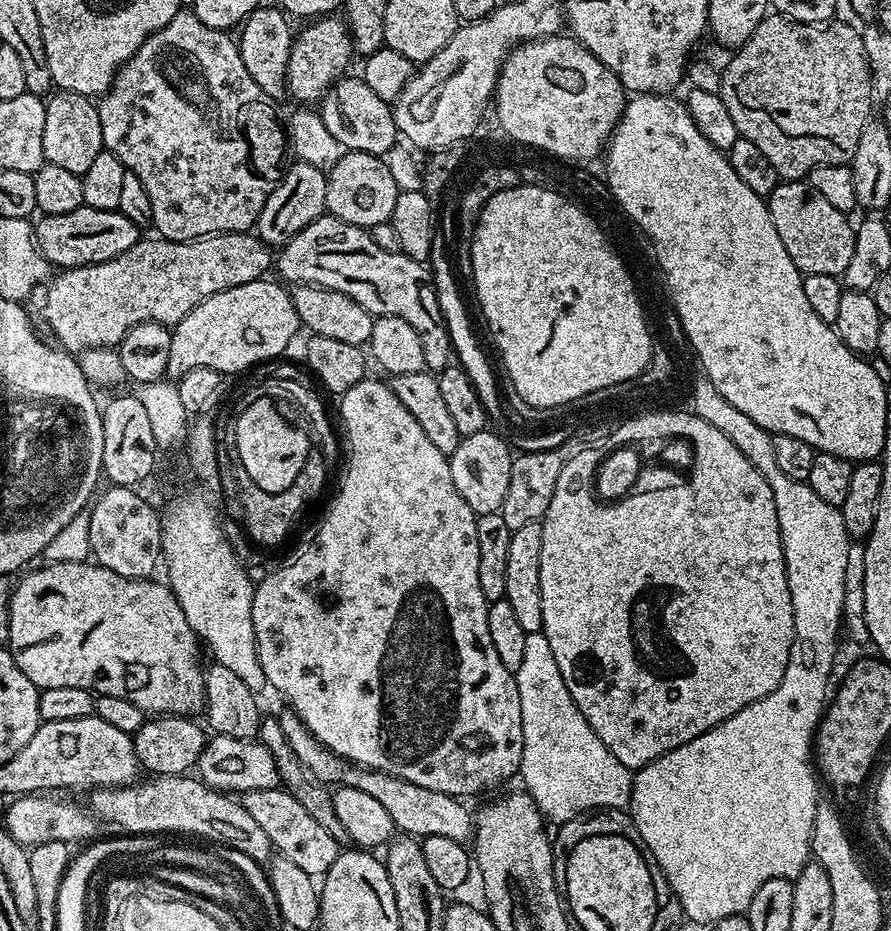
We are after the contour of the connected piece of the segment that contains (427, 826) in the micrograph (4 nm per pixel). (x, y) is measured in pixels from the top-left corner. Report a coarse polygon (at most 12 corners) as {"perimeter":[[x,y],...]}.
{"perimeter":[[291,710],[294,754],[326,786],[366,790],[393,829],[473,839],[463,799],[361,768],[331,752]]}

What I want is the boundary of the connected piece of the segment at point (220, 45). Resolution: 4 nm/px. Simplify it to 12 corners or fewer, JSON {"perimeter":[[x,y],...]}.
{"perimeter":[[181,10],[99,97],[165,240],[255,229],[286,128]]}

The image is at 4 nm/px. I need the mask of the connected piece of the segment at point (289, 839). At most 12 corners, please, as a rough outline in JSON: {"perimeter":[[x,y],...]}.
{"perimeter":[[283,787],[245,792],[273,849],[323,878],[342,851]]}

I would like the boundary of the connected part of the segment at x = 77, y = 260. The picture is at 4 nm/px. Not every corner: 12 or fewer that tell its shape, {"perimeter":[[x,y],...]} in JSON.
{"perimeter":[[119,210],[41,215],[36,249],[60,270],[118,258],[142,239]]}

